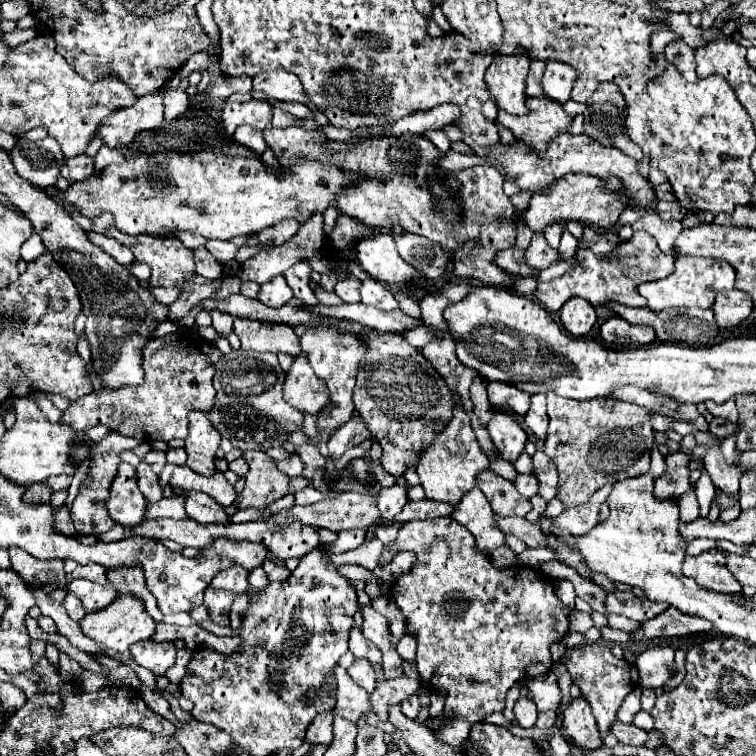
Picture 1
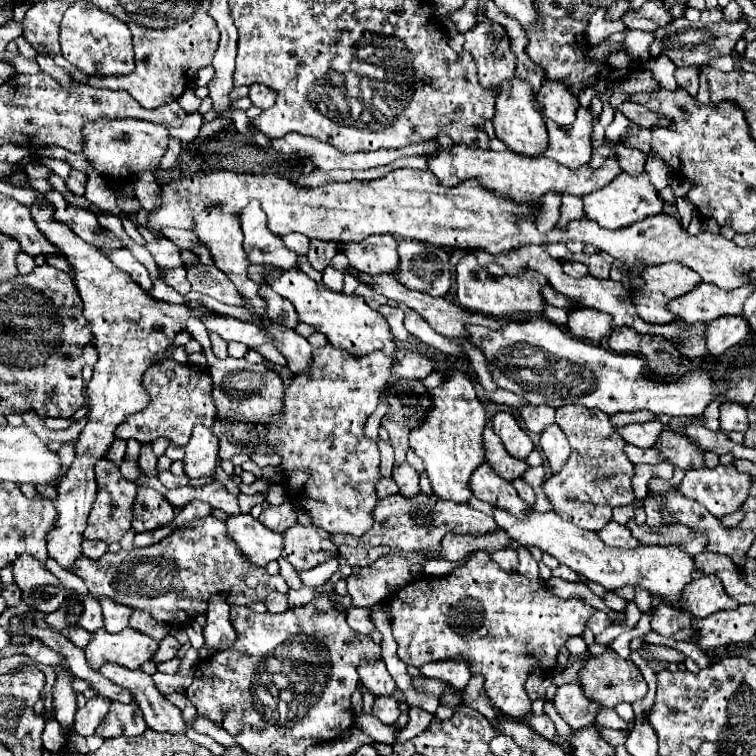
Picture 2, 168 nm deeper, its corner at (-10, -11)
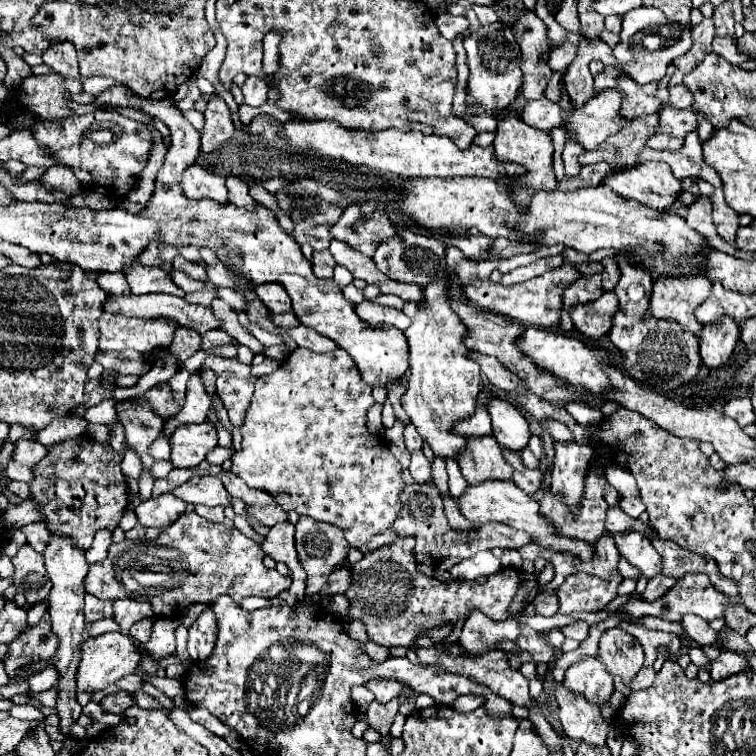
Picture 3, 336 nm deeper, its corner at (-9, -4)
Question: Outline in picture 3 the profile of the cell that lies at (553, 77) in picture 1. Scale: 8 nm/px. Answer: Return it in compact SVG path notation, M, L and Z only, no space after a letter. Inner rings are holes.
M540 97L536 101L528 101L522 119L530 123L530 127L542 129L542 131L552 131L554 127L560 127L562 123L562 107L546 97Z

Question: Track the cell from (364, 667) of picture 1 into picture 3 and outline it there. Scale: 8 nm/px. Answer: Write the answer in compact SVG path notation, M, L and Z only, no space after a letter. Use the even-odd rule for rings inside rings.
M390 699L388 703L378 703L378 701L372 701L368 705L368 719L370 719L370 727L374 727L380 735L388 735L390 731L390 725L398 713L398 699Z

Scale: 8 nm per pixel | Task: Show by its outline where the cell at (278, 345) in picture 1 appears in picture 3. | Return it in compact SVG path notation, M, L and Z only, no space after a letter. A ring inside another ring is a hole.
M154 293L154 295L130 295L130 297L108 297L106 311L126 315L126 317L166 317L174 319L180 325L186 325L200 335L220 329L222 321L214 315L212 307L194 305L188 303L184 297L166 295L166 293Z

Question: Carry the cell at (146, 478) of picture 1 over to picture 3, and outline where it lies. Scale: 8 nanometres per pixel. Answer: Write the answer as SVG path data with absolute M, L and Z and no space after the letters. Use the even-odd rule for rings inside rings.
M116 405L118 417L126 429L128 447L138 453L144 467L152 467L154 459L150 455L150 445L162 433L164 421L158 413L150 413L150 409L138 409L138 405Z

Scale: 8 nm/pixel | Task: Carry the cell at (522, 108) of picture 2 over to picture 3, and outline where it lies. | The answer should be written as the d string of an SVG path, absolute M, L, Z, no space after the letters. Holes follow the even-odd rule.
M512 107L500 109L496 115L498 115L496 117L498 129L496 129L494 145L492 145L494 153L500 161L514 161L514 163L518 163L526 169L526 177L514 177L508 183L508 191L516 199L518 205L528 205L534 191L538 191L538 189L556 189L556 185L558 185L556 177L554 177L554 171L552 171L552 153L554 153L552 137L550 137L548 131L532 129L530 125L526 125L522 121L520 113Z

